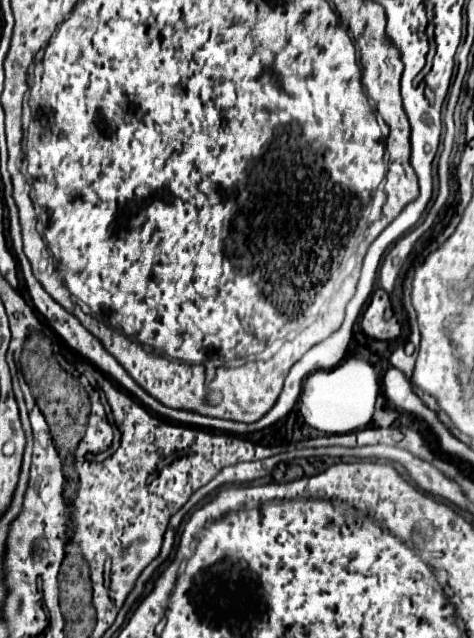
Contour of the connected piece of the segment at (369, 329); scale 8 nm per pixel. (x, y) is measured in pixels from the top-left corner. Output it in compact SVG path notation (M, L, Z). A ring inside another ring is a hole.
M378 289L364 315L362 315L362 329L368 337L374 337L374 339L396 339L400 335L400 323L394 319L392 311L390 311L390 299L388 299L388 293Z

